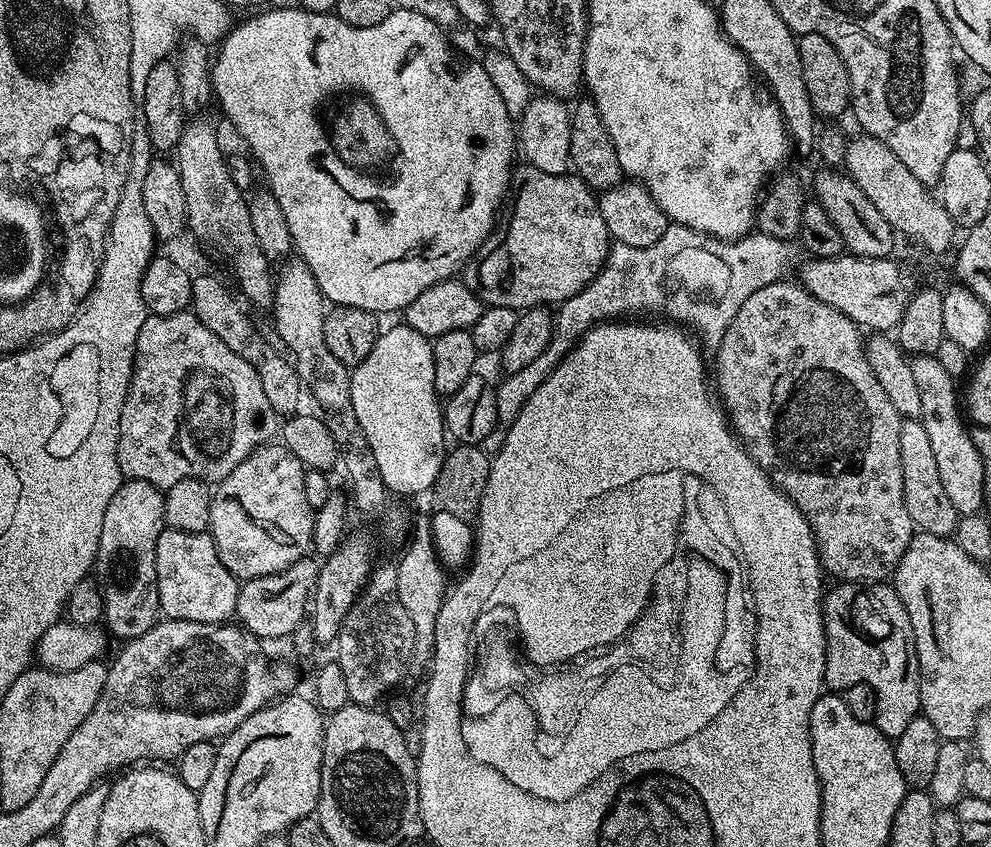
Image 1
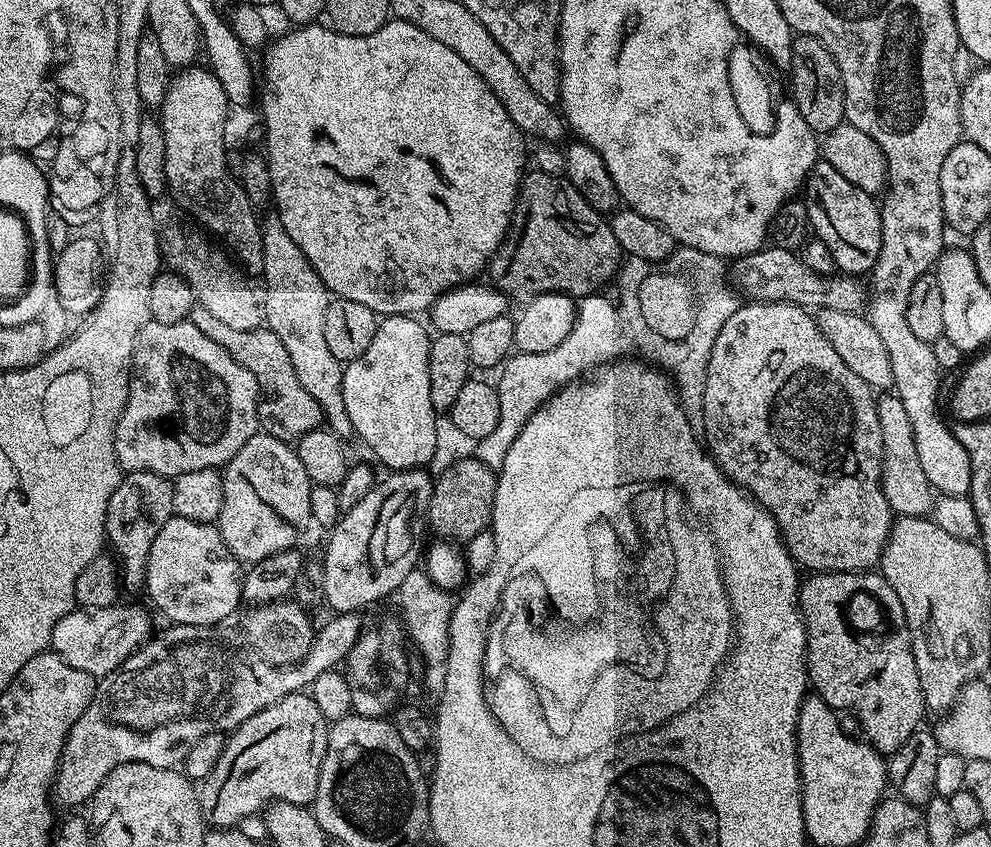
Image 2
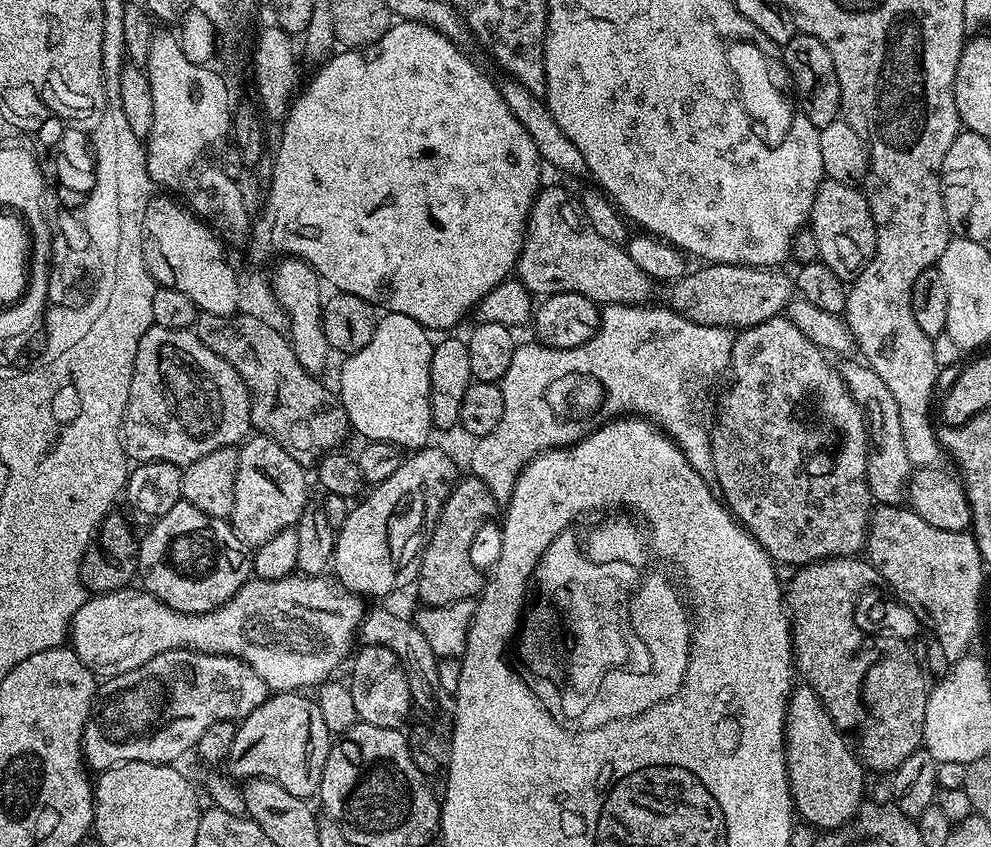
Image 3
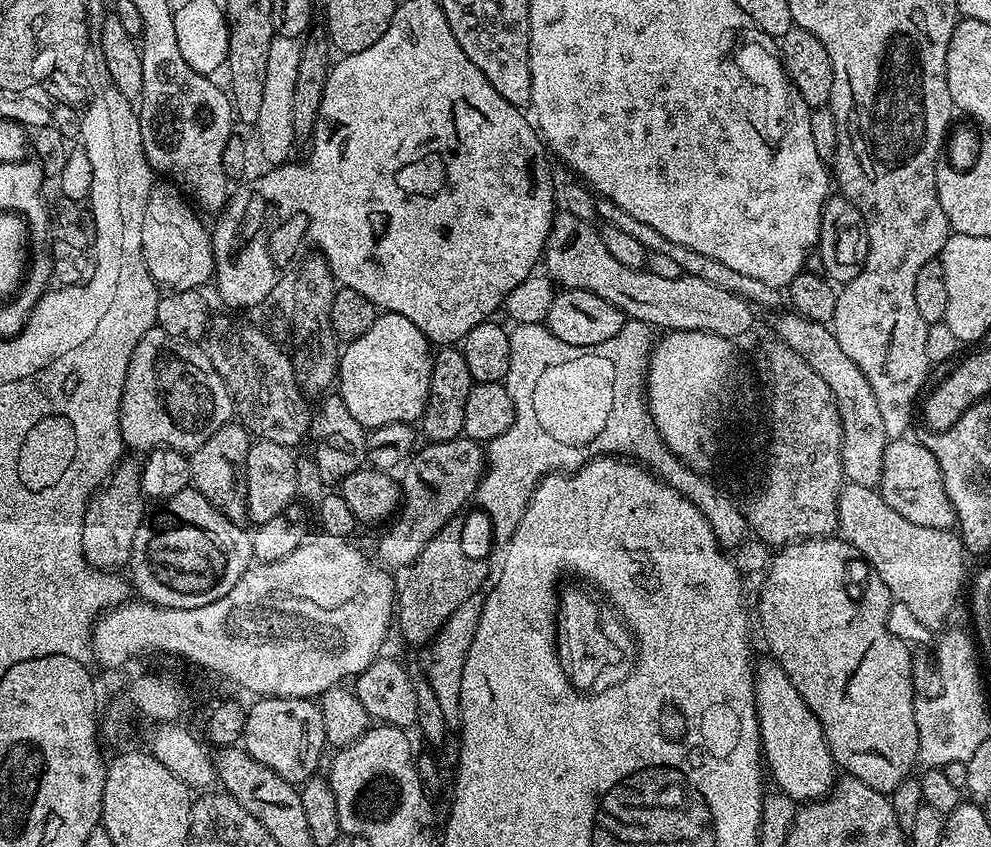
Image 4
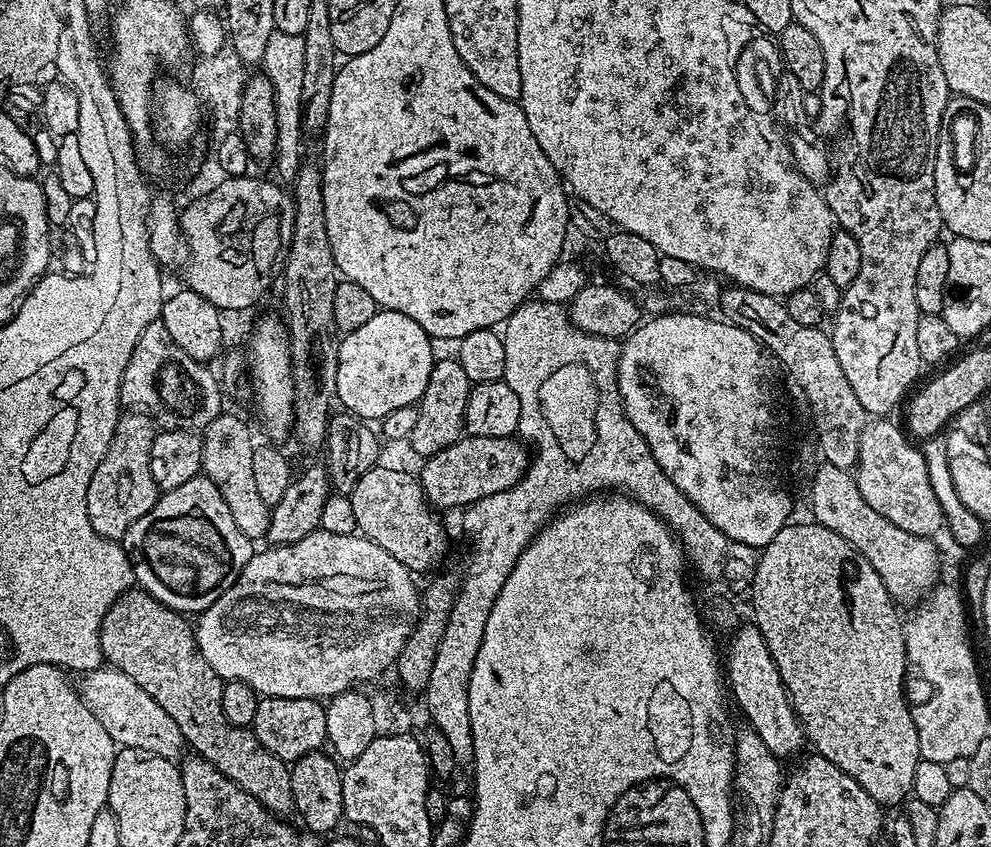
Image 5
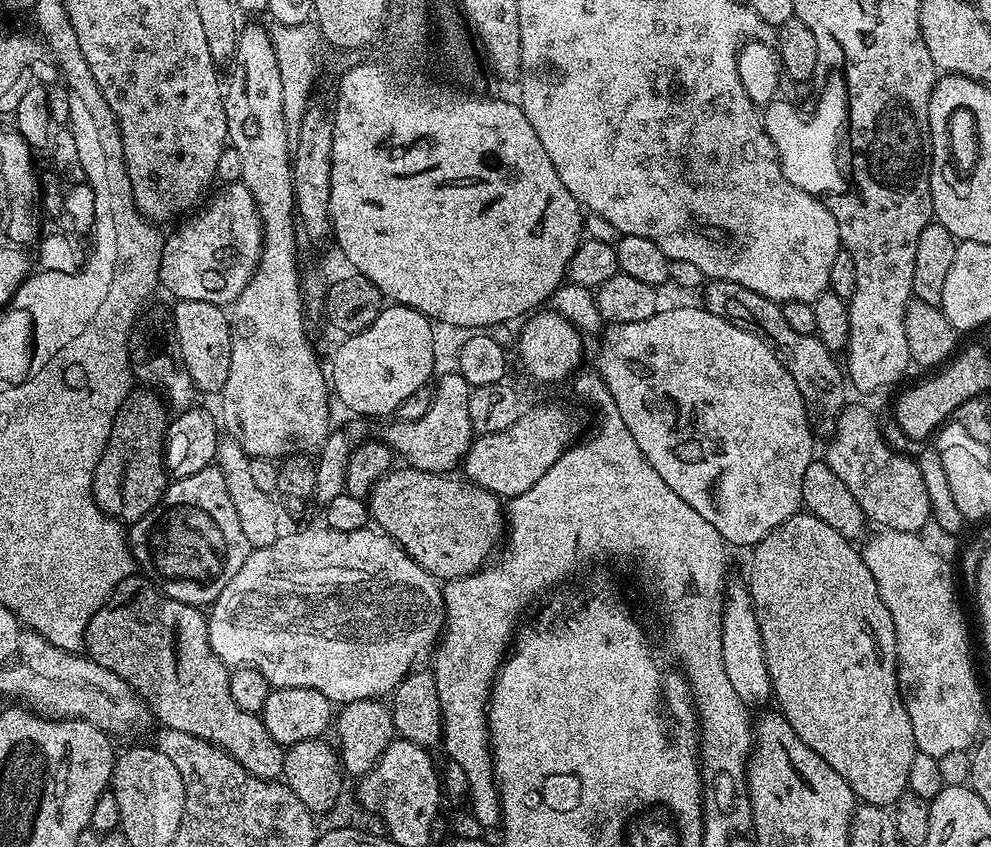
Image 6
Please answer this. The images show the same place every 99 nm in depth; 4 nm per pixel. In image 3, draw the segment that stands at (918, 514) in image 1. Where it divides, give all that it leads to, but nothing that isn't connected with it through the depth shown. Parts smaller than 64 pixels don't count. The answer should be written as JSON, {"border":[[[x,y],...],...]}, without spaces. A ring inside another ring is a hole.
{"border":[[[844,358],[839,361],[840,377],[846,382],[846,386],[852,391],[854,399],[860,403],[864,410],[866,423],[870,433],[871,447],[868,449],[868,465],[866,466],[866,478],[868,479],[868,489],[872,495],[873,501],[877,505],[881,504],[900,504],[906,496],[906,477],[909,475],[910,469],[913,467],[910,458],[906,454],[906,442],[902,438],[902,426],[900,425],[900,415],[898,414],[898,402],[894,402],[894,394],[890,394],[890,390],[886,386],[886,382],[882,382],[882,378],[878,378],[878,374],[874,374],[874,370],[859,359],[848,360],[852,358]]]}

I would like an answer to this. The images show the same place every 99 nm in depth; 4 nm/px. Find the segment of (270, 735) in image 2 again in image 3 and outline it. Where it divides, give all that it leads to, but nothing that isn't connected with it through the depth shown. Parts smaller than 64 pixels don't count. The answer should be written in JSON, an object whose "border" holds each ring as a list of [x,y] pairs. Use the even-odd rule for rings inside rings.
{"border":[[[299,691],[278,692],[269,695],[262,706],[239,721],[226,772],[240,782],[261,776],[278,782],[278,786],[290,790],[290,794],[312,798],[319,793],[329,747],[330,733],[326,730],[326,722],[322,722],[315,699]]]}

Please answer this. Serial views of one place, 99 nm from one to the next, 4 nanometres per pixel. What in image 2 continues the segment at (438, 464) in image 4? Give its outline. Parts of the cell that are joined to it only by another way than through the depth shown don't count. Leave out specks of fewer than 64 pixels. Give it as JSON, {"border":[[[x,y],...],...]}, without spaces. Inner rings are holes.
{"border":[[[401,468],[389,471],[387,475],[388,477],[385,480],[383,477],[379,482],[373,484],[370,494],[366,494],[366,498],[362,498],[362,502],[358,502],[358,506],[354,506],[350,511],[343,513],[340,519],[336,521],[336,525],[327,533],[328,545],[324,548],[324,556],[322,555],[324,566],[324,604],[327,607],[332,607],[331,611],[333,613],[360,612],[364,610],[367,604],[372,604],[375,600],[384,600],[388,595],[391,597],[398,592],[399,586],[405,581],[406,574],[416,570],[421,563],[422,546],[420,548],[420,531],[426,528],[426,513],[431,498],[433,477],[424,468]]]}

